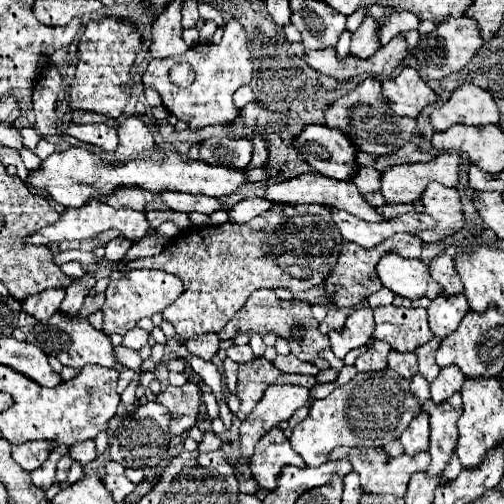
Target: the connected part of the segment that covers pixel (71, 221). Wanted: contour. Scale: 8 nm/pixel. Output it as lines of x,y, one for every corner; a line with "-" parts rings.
90,199
88,203
84,203
78,209
66,209
64,213
60,213
56,223
34,231
32,235
28,235
26,243
32,243
32,245
58,245
60,241
90,239
90,237
96,237
98,233
108,231
108,229
118,229
126,239
136,241
136,239
142,239
148,233
148,223
146,223
144,213
140,213
140,211
134,211
134,209
128,209
128,207
114,209
114,207
110,207
110,205
102,203
102,201

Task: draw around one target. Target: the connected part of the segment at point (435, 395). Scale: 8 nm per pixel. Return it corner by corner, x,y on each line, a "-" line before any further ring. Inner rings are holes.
448,365
440,371
440,375
430,383
430,391
432,391
432,401
434,403
442,403
448,397
452,397
456,391
460,391
464,383
462,371
456,365

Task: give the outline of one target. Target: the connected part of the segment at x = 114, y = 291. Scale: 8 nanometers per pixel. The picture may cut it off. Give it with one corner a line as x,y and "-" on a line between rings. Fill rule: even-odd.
152,269
126,271
122,279
110,281
110,285
106,289
106,303
102,307
102,311
104,311
102,331
106,335
112,335
112,333
124,335
126,331
130,331
136,325
138,319
152,317
154,313
162,313
170,303
174,303
174,299
178,299
178,295
182,291
184,291
182,279
172,273
152,271

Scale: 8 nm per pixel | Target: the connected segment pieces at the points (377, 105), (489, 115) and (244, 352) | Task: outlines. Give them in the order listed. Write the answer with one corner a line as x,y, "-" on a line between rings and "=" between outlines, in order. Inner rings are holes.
366,77
362,83
358,83
348,95
340,97
338,101
324,107
324,119
328,127
340,129
358,151
366,151
372,155
386,155
398,151
404,143
410,141
410,135
416,127
416,119
412,117
398,117
386,99
380,95
380,81
=
462,85
458,87
452,97
442,103
440,107
436,107
430,115
430,123
436,131
446,131
448,127
456,125
456,123
462,123
462,125
488,125
488,123
498,123
498,107
492,99
492,95
488,91
482,91
480,87
476,85
=
234,345
234,347
230,347
226,353
228,353
228,357
230,357
232,361
236,361
236,363
244,363
244,361
250,361
250,359
254,357
250,345

